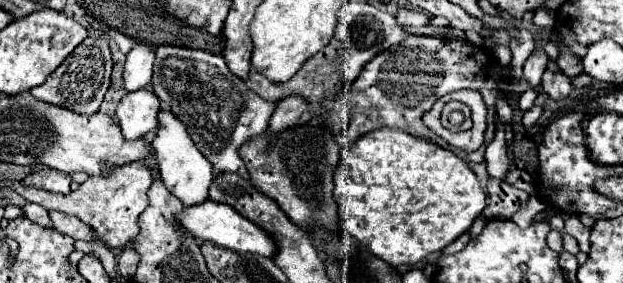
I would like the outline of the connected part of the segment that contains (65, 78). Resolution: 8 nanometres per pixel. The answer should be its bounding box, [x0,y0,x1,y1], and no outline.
[31,36,113,116]

